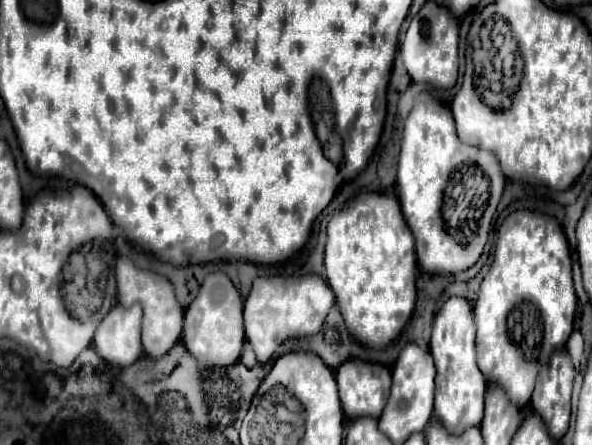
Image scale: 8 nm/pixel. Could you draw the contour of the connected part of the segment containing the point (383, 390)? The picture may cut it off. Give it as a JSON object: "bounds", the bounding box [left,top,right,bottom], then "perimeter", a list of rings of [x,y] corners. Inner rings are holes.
{"bounds":[336,359,392,419],"perimeter":[[[354,359],[354,361],[348,361],[336,369],[336,383],[338,383],[342,411],[348,419],[358,419],[358,417],[378,419],[382,415],[382,409],[384,409],[386,399],[390,395],[392,377],[390,377],[390,371],[382,365]]]}

